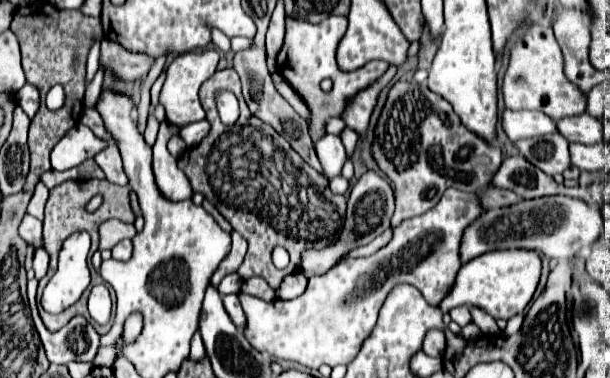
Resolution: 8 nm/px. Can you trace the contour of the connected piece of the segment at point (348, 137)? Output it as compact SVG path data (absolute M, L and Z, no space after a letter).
M346 127L346 129L340 133L340 139L342 139L342 143L344 143L346 151L348 151L348 157L350 157L350 155L352 155L352 151L354 151L354 147L356 147L358 135L356 135L350 127Z

